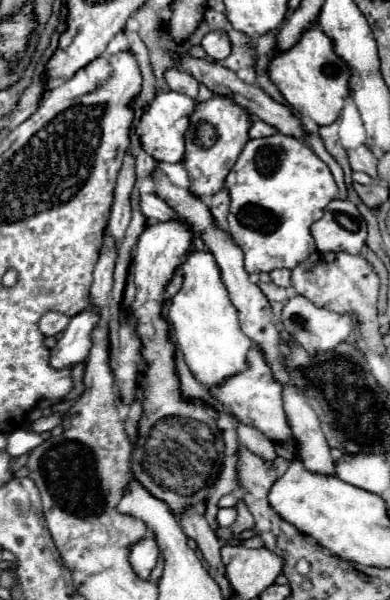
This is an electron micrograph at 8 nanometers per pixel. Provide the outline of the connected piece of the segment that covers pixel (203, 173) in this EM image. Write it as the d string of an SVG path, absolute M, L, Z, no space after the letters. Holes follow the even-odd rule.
M216 95L208 101L197 103L193 113L190 116L190 124L185 135L186 155L184 155L184 167L190 173L190 181L192 187L190 191L198 197L210 197L214 193L218 193L224 187L224 179L230 173L230 169L234 167L234 161L238 159L238 153L242 153L250 131L250 115L238 105L234 103L234 99L226 97L226 95ZM205 120L212 124L216 129L216 143L212 147L200 147L198 143L194 143L196 139L195 127L200 121Z

